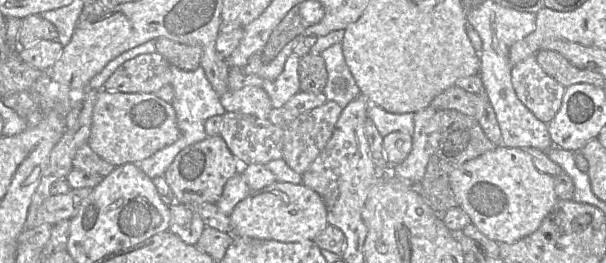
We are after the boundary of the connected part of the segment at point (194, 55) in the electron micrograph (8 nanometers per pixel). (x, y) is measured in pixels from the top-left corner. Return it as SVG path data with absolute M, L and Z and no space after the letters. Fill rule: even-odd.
M165 37L157 38L155 52L162 55L171 65L184 71L195 71L201 63L202 50L196 45L186 45Z

